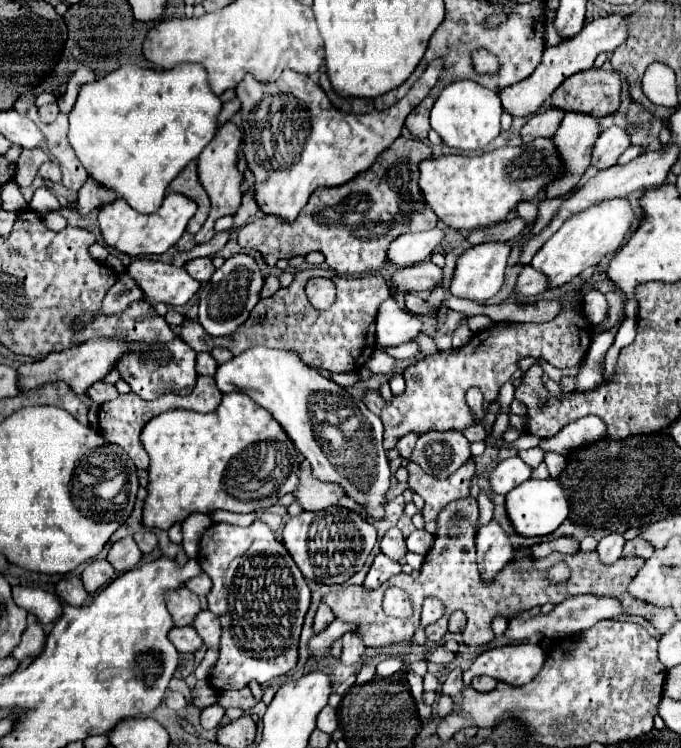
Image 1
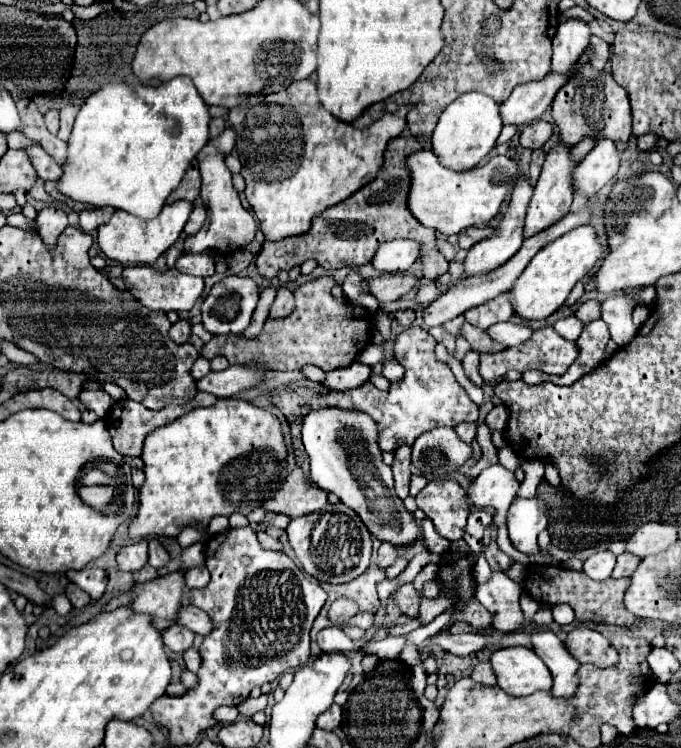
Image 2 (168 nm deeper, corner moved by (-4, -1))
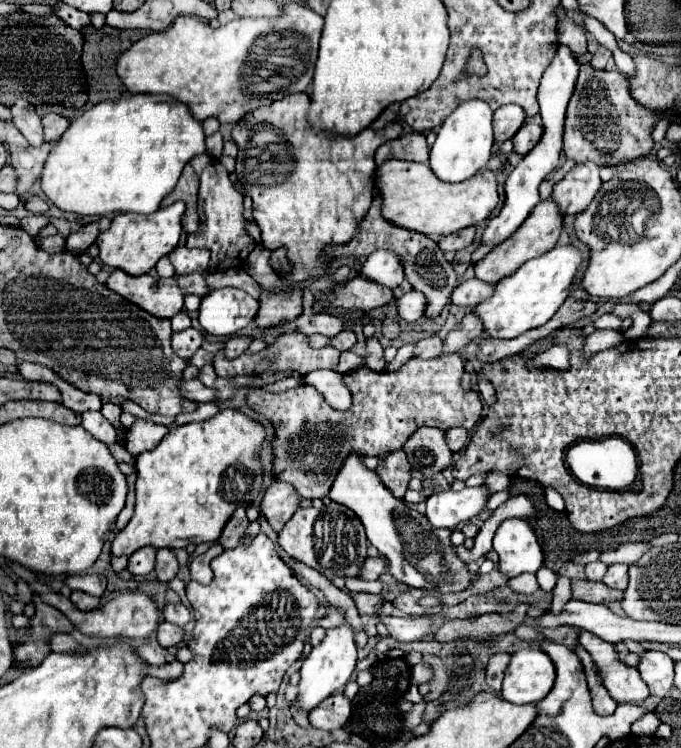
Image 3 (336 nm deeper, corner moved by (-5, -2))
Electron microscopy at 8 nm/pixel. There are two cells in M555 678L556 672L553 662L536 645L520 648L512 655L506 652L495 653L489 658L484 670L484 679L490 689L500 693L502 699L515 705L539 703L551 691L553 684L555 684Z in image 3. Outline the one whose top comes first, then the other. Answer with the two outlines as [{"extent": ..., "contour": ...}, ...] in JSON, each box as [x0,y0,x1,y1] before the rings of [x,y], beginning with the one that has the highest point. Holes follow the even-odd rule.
[{"extent":[500,645,556,703],"contour":[[[536,645],[520,648],[510,655],[500,697],[514,703],[539,703],[555,684],[556,672],[549,656]]]},{"extent":[484,652,510,694],"contour":[[[498,652],[495,655],[491,655],[484,670],[484,679],[490,689],[496,691],[498,694],[502,689],[502,682],[504,679],[504,673],[507,670],[507,666],[510,661],[510,653]]]}]

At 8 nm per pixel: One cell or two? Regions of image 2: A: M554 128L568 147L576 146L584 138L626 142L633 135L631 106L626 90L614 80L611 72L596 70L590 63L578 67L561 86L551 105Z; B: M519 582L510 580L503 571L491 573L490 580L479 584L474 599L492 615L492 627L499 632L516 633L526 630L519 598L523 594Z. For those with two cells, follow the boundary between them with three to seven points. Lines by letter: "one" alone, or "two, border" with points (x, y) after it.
A: one
B: one

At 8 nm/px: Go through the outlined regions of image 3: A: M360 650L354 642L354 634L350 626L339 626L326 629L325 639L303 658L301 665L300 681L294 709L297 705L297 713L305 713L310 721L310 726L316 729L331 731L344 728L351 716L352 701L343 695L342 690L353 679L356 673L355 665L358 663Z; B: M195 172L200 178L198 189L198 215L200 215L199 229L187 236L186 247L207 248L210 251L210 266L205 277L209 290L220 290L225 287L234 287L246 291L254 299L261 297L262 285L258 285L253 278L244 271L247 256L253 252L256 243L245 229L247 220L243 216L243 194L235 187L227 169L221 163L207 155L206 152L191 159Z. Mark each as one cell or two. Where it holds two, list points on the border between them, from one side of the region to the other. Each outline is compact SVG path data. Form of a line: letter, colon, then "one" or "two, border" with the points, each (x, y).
A: two, border (341, 691), (336, 691), (306, 714)
B: two, border (243, 268), (230, 267), (207, 273)

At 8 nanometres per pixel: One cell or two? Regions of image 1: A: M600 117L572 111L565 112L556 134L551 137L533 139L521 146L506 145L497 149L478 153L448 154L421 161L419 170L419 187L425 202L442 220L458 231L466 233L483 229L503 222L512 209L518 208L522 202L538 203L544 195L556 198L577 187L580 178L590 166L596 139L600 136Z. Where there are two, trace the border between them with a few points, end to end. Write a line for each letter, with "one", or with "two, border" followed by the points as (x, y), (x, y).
A: two, border (551, 138), (563, 161), (566, 173), (554, 180), (545, 189), (545, 194)

